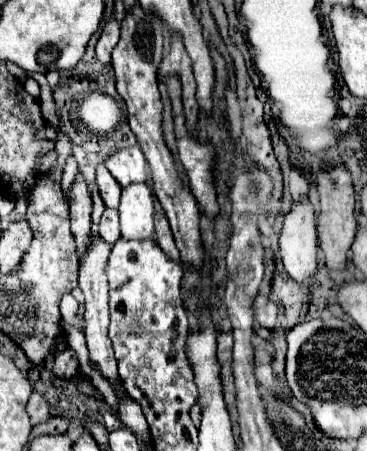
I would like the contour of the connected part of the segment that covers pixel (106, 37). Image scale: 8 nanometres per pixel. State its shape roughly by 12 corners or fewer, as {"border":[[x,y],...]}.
{"border":[[106,24],[96,44],[100,64],[110,66],[114,46],[120,40],[120,24]]}

